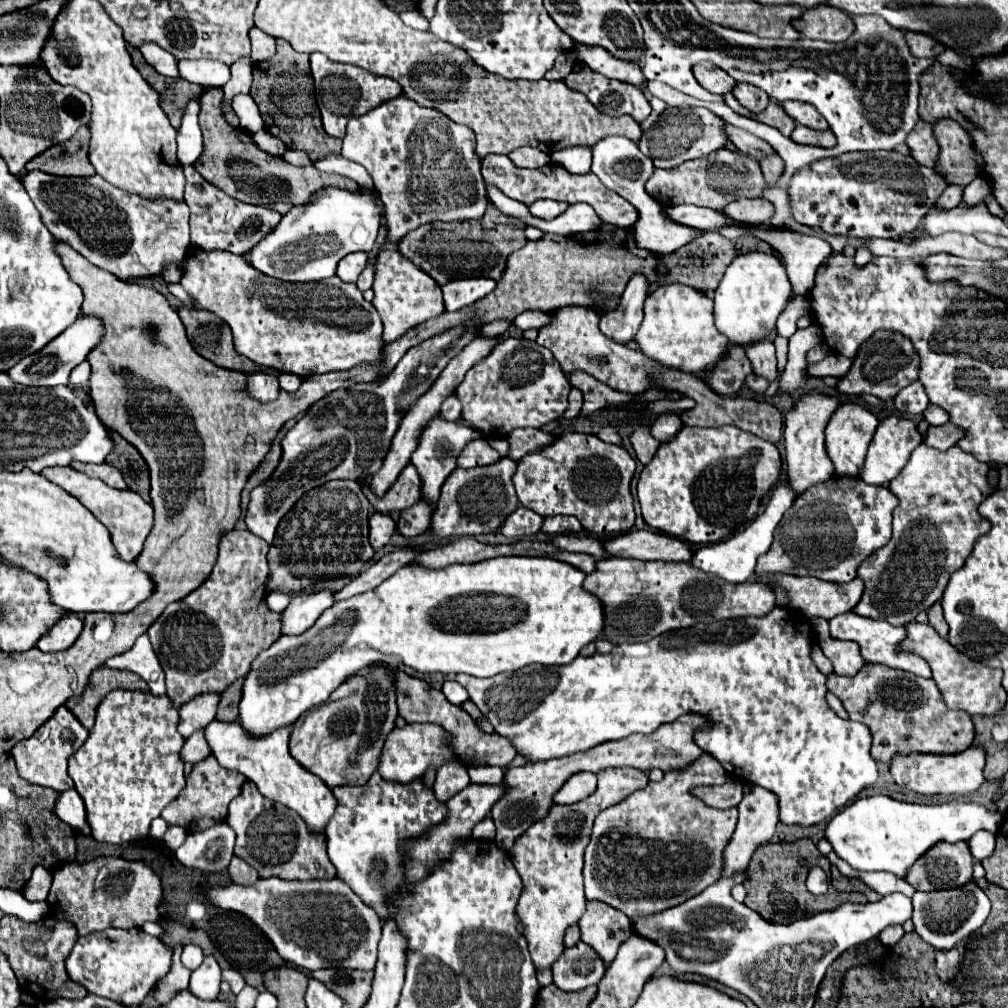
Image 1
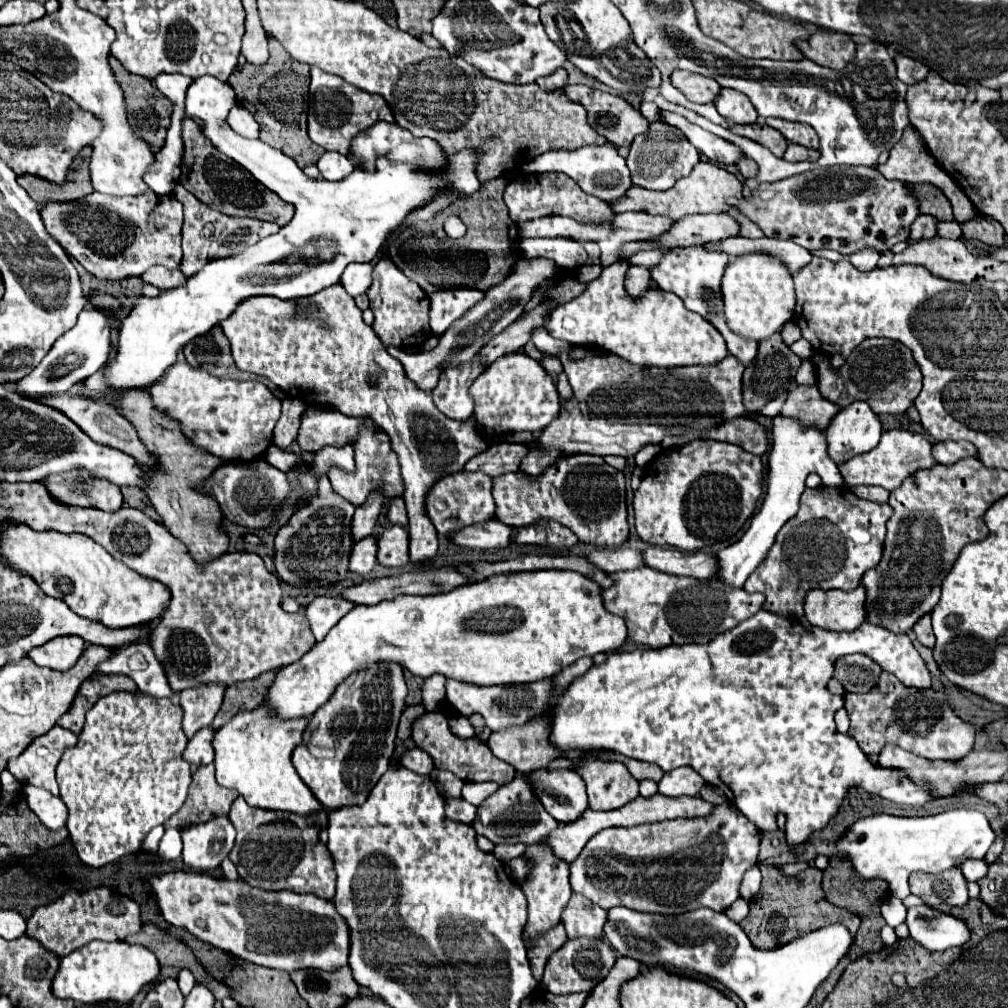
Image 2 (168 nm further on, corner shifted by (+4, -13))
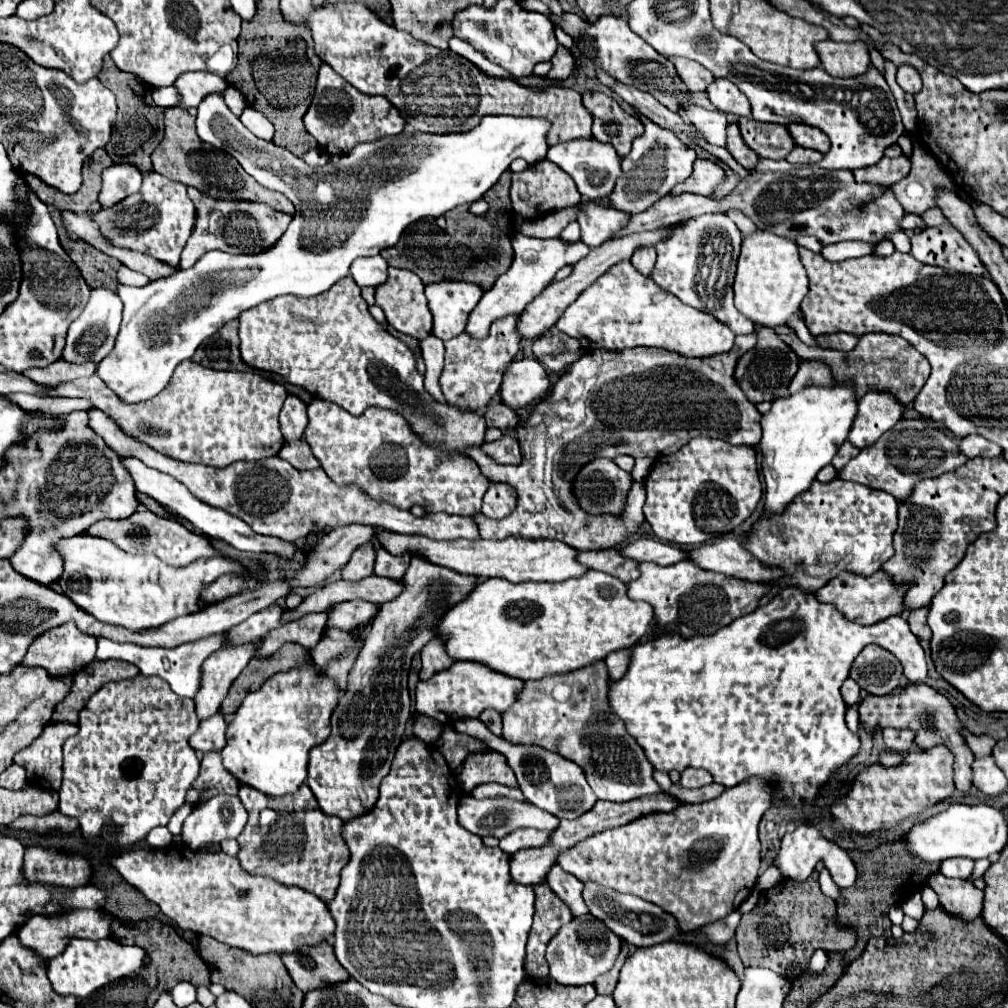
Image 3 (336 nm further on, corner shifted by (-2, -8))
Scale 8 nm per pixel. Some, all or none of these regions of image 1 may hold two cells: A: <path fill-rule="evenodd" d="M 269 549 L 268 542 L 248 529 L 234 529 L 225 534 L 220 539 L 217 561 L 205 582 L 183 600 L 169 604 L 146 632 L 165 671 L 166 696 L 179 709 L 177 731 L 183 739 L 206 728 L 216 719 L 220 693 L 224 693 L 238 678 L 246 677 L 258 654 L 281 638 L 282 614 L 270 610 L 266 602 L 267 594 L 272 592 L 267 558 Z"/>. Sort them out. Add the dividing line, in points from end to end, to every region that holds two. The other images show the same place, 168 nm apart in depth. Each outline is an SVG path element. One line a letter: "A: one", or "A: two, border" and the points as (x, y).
A: two, border (219, 693), (203, 692), (186, 701), (179, 709)

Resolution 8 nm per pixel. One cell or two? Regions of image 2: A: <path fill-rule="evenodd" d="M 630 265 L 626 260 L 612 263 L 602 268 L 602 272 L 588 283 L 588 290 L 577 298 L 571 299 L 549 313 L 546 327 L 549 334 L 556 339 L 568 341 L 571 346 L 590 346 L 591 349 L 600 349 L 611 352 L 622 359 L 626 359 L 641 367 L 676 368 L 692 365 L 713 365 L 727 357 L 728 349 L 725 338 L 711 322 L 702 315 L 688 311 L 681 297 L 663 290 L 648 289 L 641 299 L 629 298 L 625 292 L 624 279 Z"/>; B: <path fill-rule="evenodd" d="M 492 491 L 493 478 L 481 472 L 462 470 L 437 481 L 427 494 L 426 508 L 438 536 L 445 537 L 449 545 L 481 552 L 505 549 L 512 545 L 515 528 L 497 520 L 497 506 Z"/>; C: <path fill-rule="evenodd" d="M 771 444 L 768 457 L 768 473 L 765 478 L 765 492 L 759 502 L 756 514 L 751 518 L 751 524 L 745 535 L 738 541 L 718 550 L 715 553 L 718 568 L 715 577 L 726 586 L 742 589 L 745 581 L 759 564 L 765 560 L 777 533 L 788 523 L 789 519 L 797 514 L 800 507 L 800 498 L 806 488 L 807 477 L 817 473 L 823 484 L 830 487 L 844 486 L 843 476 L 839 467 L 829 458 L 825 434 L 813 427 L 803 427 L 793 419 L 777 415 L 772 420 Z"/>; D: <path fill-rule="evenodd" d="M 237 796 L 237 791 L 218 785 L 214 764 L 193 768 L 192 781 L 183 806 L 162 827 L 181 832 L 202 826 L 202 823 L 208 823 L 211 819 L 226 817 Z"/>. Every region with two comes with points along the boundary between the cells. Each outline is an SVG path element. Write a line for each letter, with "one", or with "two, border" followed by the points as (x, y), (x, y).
A: one
B: two, border (496, 518), (483, 524), (466, 526), (447, 539)
C: one
D: one

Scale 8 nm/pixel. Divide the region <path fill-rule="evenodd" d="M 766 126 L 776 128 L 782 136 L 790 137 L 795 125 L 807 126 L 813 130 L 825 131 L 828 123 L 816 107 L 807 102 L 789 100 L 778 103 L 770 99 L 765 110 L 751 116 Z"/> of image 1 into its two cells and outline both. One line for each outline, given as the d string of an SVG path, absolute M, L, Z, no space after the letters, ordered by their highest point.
M770 99L765 110L758 112L755 116L751 116L751 118L755 118L755 120L766 124L766 126L776 128L785 137L791 136L796 125L796 122L788 114L785 114L780 103L774 101L774 99Z
M789 100L781 102L780 105L785 114L788 114L789 117L796 122L796 125L807 126L808 128L818 131L825 131L828 129L827 121L819 114L816 107L813 107L812 104Z

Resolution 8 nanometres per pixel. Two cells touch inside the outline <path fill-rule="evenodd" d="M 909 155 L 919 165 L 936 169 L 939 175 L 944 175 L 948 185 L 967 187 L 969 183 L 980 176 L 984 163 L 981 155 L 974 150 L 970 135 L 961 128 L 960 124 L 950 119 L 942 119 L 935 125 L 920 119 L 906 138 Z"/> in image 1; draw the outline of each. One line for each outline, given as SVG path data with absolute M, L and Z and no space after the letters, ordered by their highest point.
M922 119L917 121L917 125L906 138L906 145L909 147L909 155L919 165L935 167L940 149L930 122L924 122Z
M950 119L939 120L933 130L940 149L934 167L936 172L944 175L948 185L967 187L973 183L981 175L984 163L974 150L970 135Z

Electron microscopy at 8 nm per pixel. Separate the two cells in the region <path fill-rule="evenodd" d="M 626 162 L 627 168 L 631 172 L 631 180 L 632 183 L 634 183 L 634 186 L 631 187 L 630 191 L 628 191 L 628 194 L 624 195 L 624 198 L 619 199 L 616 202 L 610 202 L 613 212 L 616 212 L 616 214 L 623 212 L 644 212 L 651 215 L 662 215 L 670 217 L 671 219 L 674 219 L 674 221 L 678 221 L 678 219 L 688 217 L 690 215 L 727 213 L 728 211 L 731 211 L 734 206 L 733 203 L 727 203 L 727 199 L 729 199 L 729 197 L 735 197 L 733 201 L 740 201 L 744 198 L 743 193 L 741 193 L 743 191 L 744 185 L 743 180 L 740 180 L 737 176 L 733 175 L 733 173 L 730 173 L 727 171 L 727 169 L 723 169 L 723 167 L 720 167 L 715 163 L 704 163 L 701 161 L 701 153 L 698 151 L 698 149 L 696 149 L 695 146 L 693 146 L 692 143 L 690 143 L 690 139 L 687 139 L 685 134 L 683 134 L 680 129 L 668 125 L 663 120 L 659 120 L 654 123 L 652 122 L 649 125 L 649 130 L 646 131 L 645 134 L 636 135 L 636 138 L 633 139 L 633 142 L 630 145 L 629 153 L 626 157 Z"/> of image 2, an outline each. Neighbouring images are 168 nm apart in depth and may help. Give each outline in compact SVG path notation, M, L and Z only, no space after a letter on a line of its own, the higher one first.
M663 120L652 122L645 134L636 135L626 157L632 183L657 191L666 191L681 177L689 176L700 161L701 153L690 143L690 139L687 139L680 129Z
M700 161L689 176L681 177L675 185L666 191L645 189L634 185L624 198L616 202L610 202L613 212L644 212L651 215L662 215L678 221L678 219L698 214L721 214L731 211L733 203L727 203L729 197L735 197L733 201L743 199L743 180L723 169L715 163Z

